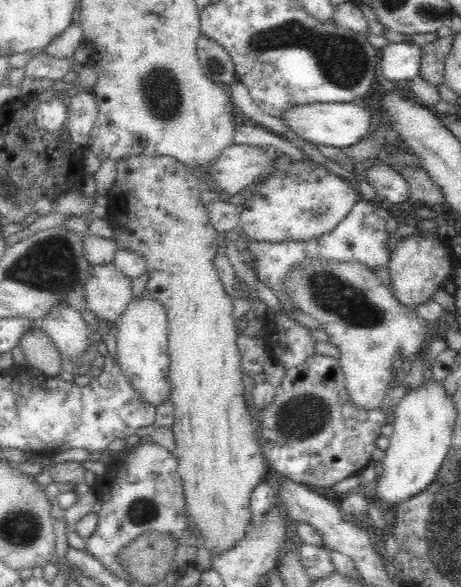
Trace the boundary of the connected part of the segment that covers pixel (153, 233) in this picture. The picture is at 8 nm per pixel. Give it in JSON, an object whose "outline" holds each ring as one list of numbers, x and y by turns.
{"outline":[[125,155,125,157,121,157,118,161,115,161,116,163,116,175,115,175,115,183,113,183,113,187,109,189,107,193,105,193,105,197,107,199,107,214,103,219,105,219,108,224,112,228,112,233,113,233,113,240,115,240,115,243,117,245,117,248,119,251,131,251,134,254,139,255,142,259,145,259,145,274,146,274,146,279,144,280,144,286,145,286,145,294,149,294,149,298,151,300,157,301,157,304,161,304,163,308,165,308,165,314,167,314,167,351,169,352,169,357,170,357,170,364,169,364,169,377,170,381,172,382,172,394,171,394,171,401,172,404,174,405,174,423,171,426,173,435,174,435,174,440,175,440,175,451,174,451,174,456,178,460,178,469,179,469,179,476,181,476,181,480,183,481,183,488,185,489,185,508,187,508,187,518,189,518,189,526,193,528,193,531,199,531,199,535,203,535,203,539,205,539,205,547,210,550,211,553,216,552,216,553,221,553,221,551,227,551,227,549,231,549,232,547,235,547,245,536,248,531,248,523,249,520,252,518,252,514,250,511,250,505,249,505,249,499,251,496,251,493,253,492,253,489,262,482,262,476,267,472,267,462,263,457,262,454,262,447,260,446,260,440,259,437,255,435,255,425,251,423,251,416,249,416,249,412,247,412,247,404,243,402,243,399,245,399,245,396,243,396,243,389,241,387,241,377,243,377,243,367,241,364,241,354,239,354,239,347,237,346,237,332,235,331,235,323,234,323,234,318,233,318,233,297,229,296,225,292,225,288,223,288,223,282,221,282,221,279,219,278,219,274,217,273,217,269,215,268,214,264,214,259,218,253,221,252,221,247,220,247,220,235,217,233,217,230,213,228,213,224,211,224,211,220,209,219,208,213,206,212,206,206,209,204,207,202,203,202,203,198,201,198,200,193,202,191,202,188,200,187,199,179,195,177,195,175,192,173,192,171,186,167,184,163,181,163,180,161,177,161,173,157,169,157,168,155,153,155,153,157,149,157,148,155]]}

